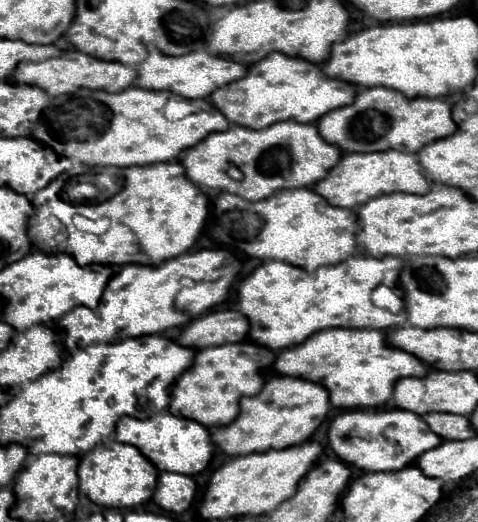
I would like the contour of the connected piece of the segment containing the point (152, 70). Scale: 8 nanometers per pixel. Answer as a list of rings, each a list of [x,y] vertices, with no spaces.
[[[150,47],[148,57],[140,61],[136,67],[136,83],[138,87],[148,91],[172,91],[186,99],[200,99],[200,97],[208,97],[216,87],[222,87],[230,81],[240,79],[244,73],[246,71],[242,65],[228,61],[224,57],[212,57],[204,51],[192,51],[180,57],[166,57],[166,55],[160,55],[156,47]]]

